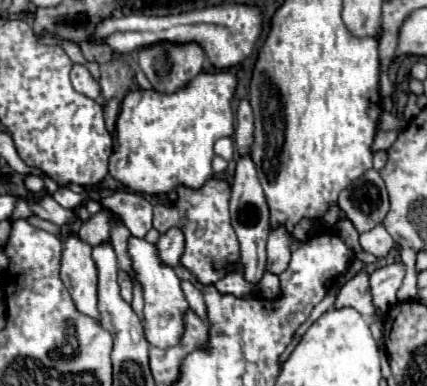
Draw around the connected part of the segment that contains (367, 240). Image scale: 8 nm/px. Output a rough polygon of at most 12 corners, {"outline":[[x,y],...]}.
{"outline":[[384,225],[360,235],[360,247],[384,257],[394,247],[394,239]]}

